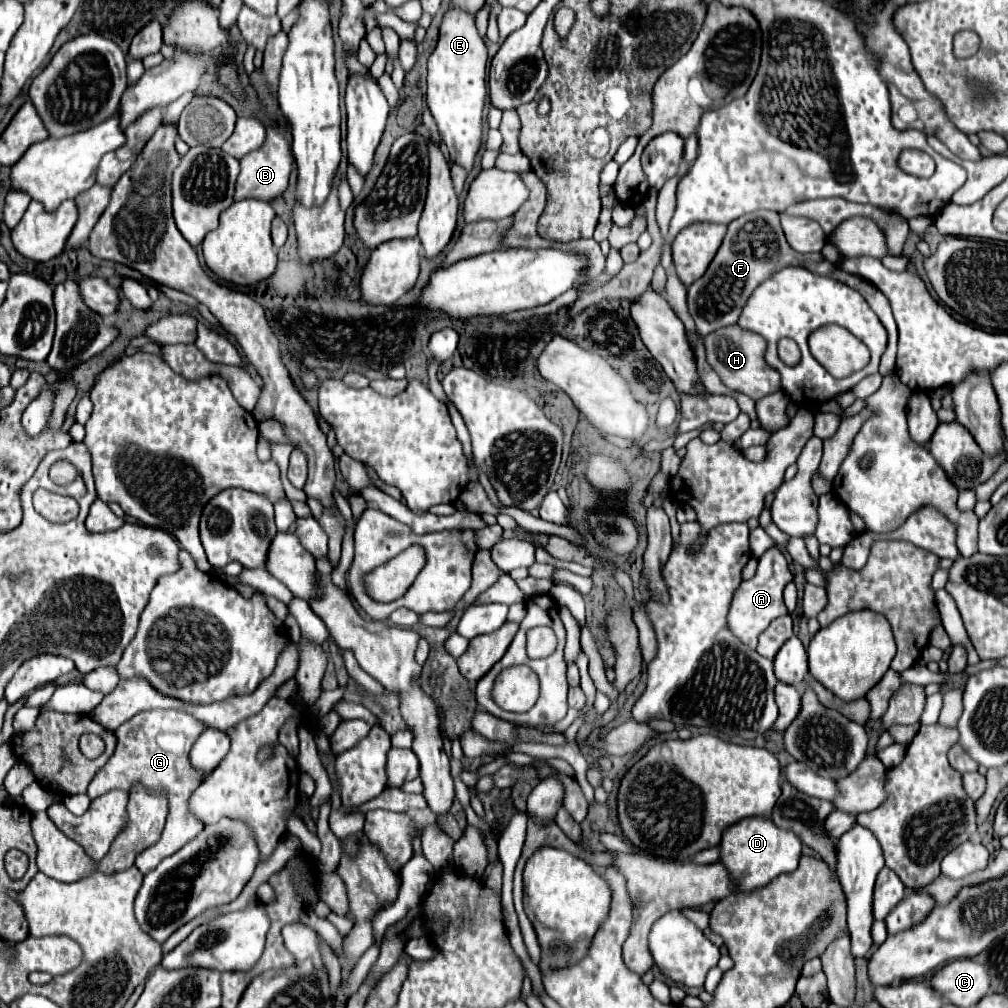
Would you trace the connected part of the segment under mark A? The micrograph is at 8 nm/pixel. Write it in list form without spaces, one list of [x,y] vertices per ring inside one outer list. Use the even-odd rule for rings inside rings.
[[[777,547],[765,551],[759,557],[759,567],[757,567],[755,577],[743,581],[733,595],[733,603],[731,603],[727,621],[735,637],[739,637],[745,645],[757,647],[757,637],[769,627],[769,623],[781,615],[787,615],[787,607],[783,603],[783,589],[789,581],[793,581],[793,575],[789,571],[789,565],[783,553]]]

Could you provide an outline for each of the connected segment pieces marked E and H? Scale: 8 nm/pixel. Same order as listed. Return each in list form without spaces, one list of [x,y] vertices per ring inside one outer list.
[[[449,5],[439,27],[437,47],[429,57],[427,105],[443,135],[447,157],[463,165],[467,171],[471,171],[475,155],[481,147],[483,107],[487,99],[485,67],[487,47],[475,27],[475,17],[463,9],[457,9],[455,5]]]
[[[729,325],[723,329],[717,329],[715,333],[709,333],[703,339],[705,353],[707,353],[707,363],[713,367],[713,371],[721,377],[723,385],[729,387],[731,391],[739,391],[753,401],[775,393],[781,389],[781,375],[767,365],[765,361],[765,349],[767,341],[759,337],[757,333],[751,333],[747,329],[741,329],[739,325]]]

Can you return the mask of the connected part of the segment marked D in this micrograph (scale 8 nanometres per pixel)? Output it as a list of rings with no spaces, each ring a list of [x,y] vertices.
[[[751,817],[751,819],[741,819],[723,831],[719,851],[721,851],[719,863],[727,867],[731,881],[735,881],[731,889],[735,893],[737,891],[751,893],[753,889],[769,885],[775,877],[797,869],[801,857],[801,841],[799,837],[795,837],[795,833],[775,827],[771,819]]]

